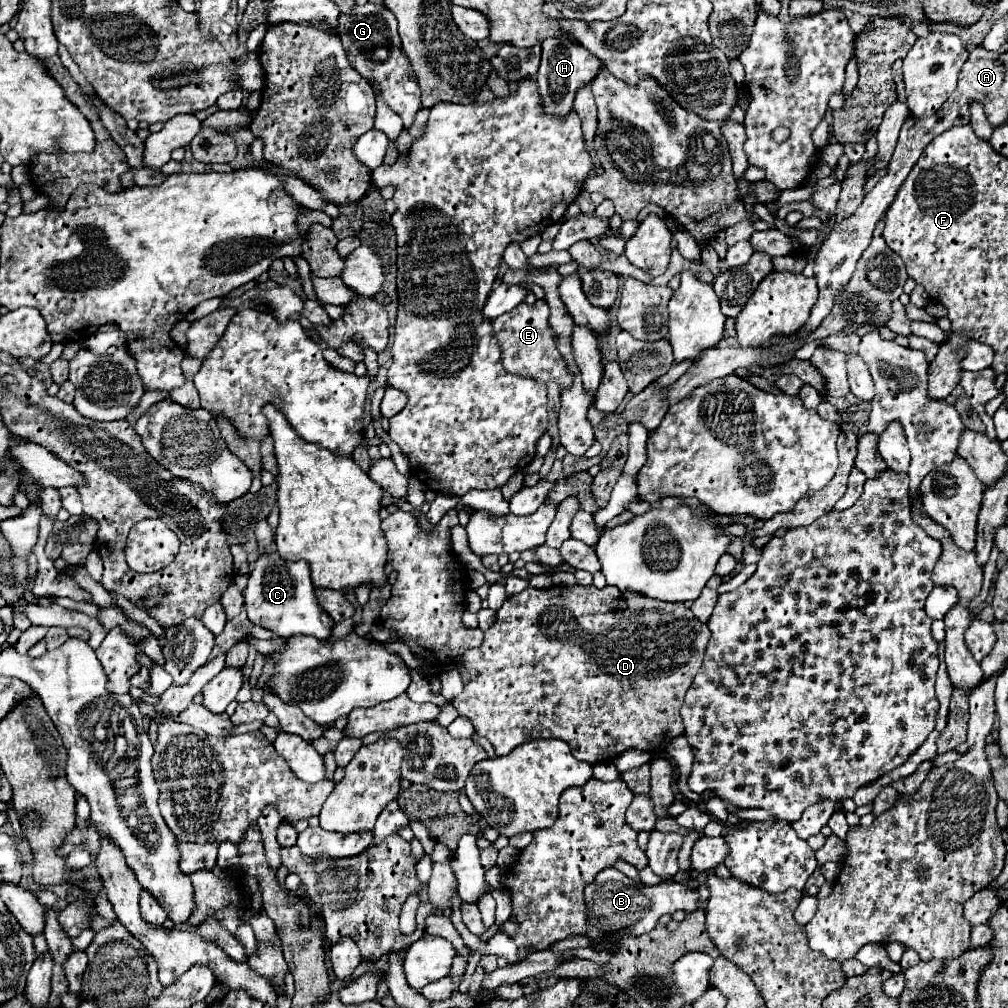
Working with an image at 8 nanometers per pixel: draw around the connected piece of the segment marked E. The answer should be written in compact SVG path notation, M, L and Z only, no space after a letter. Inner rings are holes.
M536 300L534 304L522 302L514 310L498 316L492 322L492 330L502 350L502 366L506 372L522 378L534 378L544 386L556 382L560 390L564 390L566 386L570 386L570 382L574 382L574 374L570 372L566 360L558 350L558 340L548 322L548 316L550 316L550 308L546 300Z

